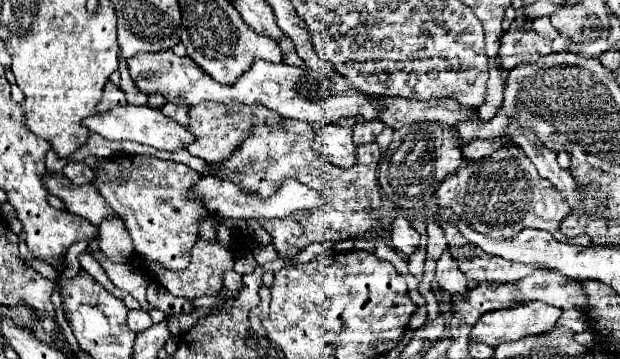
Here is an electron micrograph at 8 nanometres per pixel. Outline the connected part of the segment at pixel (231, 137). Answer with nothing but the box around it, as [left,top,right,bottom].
[187,101,281,163]

